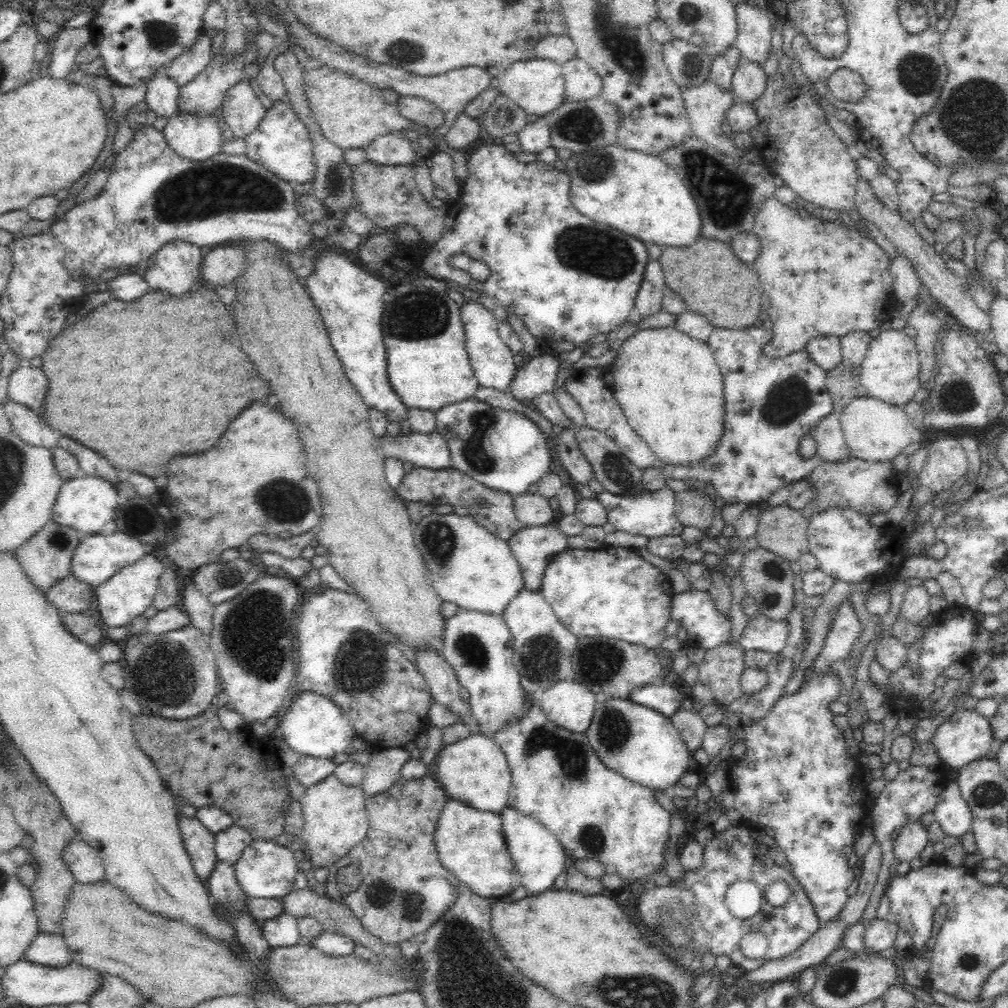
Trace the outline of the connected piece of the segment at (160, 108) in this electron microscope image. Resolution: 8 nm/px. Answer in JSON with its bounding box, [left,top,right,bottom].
[144,73,179,118]

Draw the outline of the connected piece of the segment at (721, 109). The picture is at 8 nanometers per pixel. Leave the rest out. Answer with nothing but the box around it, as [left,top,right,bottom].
[681,78,742,158]

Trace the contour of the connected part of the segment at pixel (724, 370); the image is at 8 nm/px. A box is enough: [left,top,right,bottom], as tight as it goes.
[662,326,833,506]

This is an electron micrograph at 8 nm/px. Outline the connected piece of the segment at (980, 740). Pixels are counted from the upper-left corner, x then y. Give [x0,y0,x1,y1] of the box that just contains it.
[931,708,993,770]

